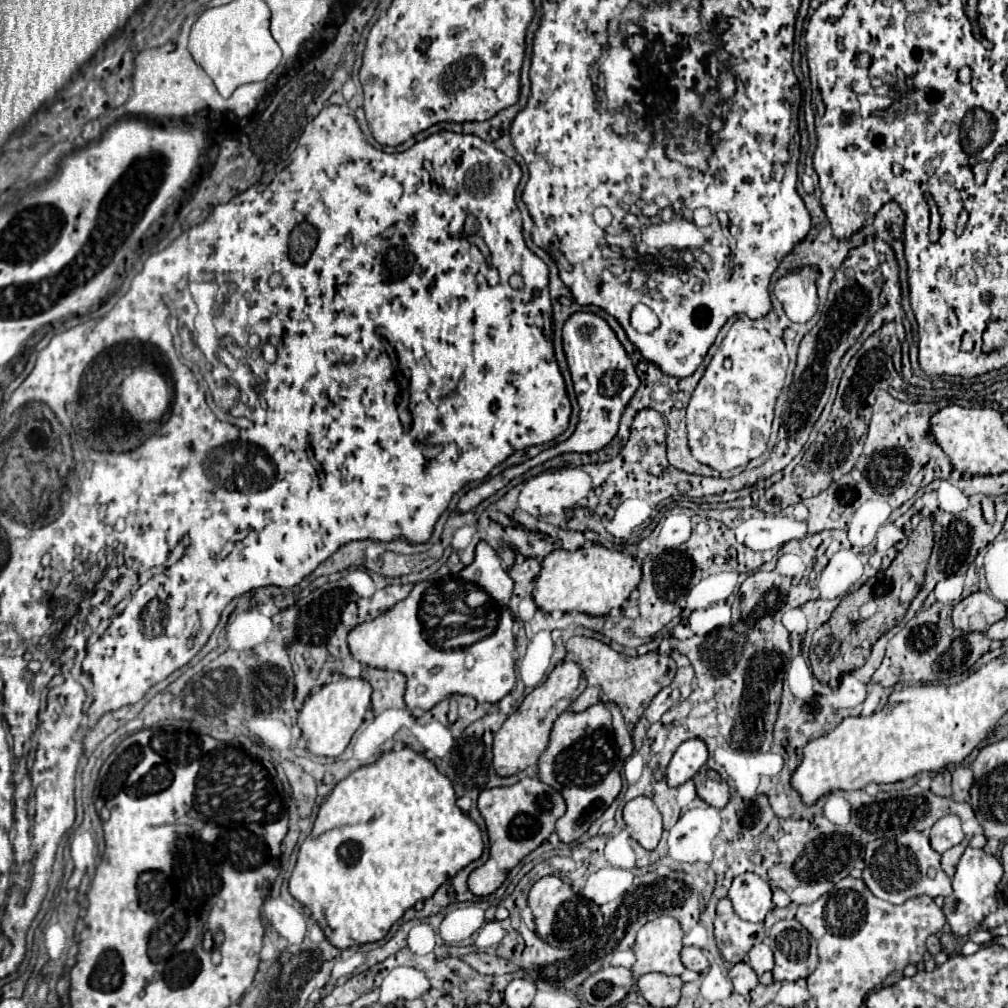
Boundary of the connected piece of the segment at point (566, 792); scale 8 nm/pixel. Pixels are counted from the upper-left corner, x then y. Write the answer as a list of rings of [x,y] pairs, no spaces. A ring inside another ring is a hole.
[[[598,703],[582,713],[564,711],[550,733],[550,743],[538,761],[540,781],[558,789],[566,801],[566,813],[556,821],[556,833],[562,843],[580,839],[588,827],[600,819],[622,787],[622,765],[634,751],[630,731],[622,711],[614,703]]]

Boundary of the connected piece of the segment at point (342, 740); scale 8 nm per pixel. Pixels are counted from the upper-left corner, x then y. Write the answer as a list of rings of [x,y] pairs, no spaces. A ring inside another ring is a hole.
[[[342,679],[324,685],[318,693],[312,693],[298,713],[298,727],[308,741],[308,749],[320,757],[338,757],[348,747],[354,731],[362,725],[364,713],[370,707],[372,687],[364,679]]]

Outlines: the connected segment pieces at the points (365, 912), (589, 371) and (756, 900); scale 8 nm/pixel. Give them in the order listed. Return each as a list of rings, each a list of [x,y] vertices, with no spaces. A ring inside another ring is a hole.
[[[404,747],[402,751],[390,751],[384,753],[376,763],[372,765],[364,765],[360,769],[356,769],[354,773],[350,773],[346,779],[342,779],[334,791],[328,795],[326,803],[320,807],[318,817],[314,821],[314,829],[312,833],[306,837],[306,841],[300,845],[298,851],[298,861],[296,867],[292,871],[290,877],[290,893],[296,901],[300,901],[304,907],[310,907],[312,911],[312,919],[322,927],[322,931],[326,933],[326,939],[330,943],[334,943],[334,947],[338,949],[346,949],[352,945],[364,945],[364,943],[372,943],[372,941],[380,941],[386,937],[386,933],[390,931],[390,927],[404,915],[406,909],[414,907],[416,901],[426,901],[430,899],[436,889],[452,879],[460,869],[464,869],[468,863],[476,861],[484,851],[484,843],[482,843],[482,833],[480,827],[460,811],[460,807],[456,805],[456,793],[452,789],[452,783],[448,781],[448,777],[444,777],[432,761],[428,761],[424,755],[412,751],[410,747]]]
[[[578,311],[574,313],[566,323],[564,323],[564,331],[562,331],[562,343],[564,343],[564,353],[566,353],[566,361],[570,367],[570,375],[574,381],[574,391],[578,397],[578,405],[580,405],[580,421],[576,425],[576,431],[572,433],[570,439],[566,439],[564,443],[558,443],[546,451],[542,451],[540,455],[536,455],[534,459],[528,459],[516,467],[510,467],[506,471],[502,471],[500,475],[488,479],[486,483],[482,483],[480,487],[470,489],[460,501],[458,501],[458,513],[468,513],[474,507],[478,507],[484,499],[488,499],[490,495],[494,495],[498,489],[506,487],[512,479],[524,475],[526,471],[530,471],[532,467],[558,457],[562,453],[594,453],[600,451],[602,447],[606,447],[616,431],[618,431],[618,421],[620,415],[624,411],[624,407],[628,405],[628,401],[632,399],[634,391],[640,385],[640,379],[636,375],[636,369],[632,365],[632,361],[628,359],[624,347],[620,345],[620,341],[616,339],[614,331],[608,327],[608,323],[592,313],[584,313]]]
[[[742,873],[732,881],[728,899],[734,905],[734,911],[740,919],[762,923],[772,905],[770,885],[760,879],[756,873]]]

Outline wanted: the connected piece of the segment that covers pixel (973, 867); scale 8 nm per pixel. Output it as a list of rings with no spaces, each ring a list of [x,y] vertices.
[[[970,845],[966,847],[952,877],[954,893],[946,897],[946,905],[942,909],[954,935],[968,935],[972,929],[980,925],[980,921],[988,913],[996,909],[996,885],[1000,877],[1002,877],[1002,865],[996,855],[988,855],[984,849],[974,849]]]

